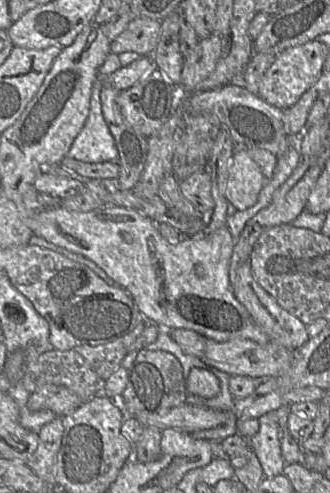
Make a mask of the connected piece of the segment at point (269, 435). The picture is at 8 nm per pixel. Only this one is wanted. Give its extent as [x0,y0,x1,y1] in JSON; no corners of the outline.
[249,412,286,477]

